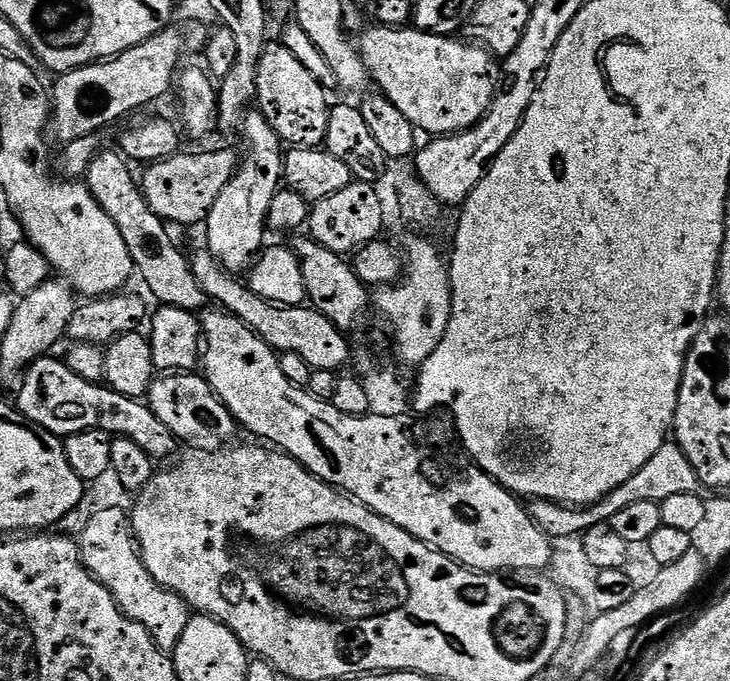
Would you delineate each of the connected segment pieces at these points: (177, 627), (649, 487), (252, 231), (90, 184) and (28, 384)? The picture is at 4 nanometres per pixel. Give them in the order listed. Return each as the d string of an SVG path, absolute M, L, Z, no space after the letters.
M97 507L90 522L86 522L86 530L78 538L78 543L84 569L110 590L122 614L143 626L164 652L173 652L178 646L178 638L182 638L182 630L188 625L190 609L178 593L163 588L154 574L146 570L140 546L132 535L129 513L120 508Z
M669 442L634 474L634 478L626 478L618 490L610 490L604 499L596 504L587 506L569 506L567 504L556 504L553 500L532 500L527 505L528 514L532 521L546 534L548 539L557 542L567 536L579 536L588 532L594 526L607 524L618 514L618 510L626 510L626 506L634 506L634 502L662 501L671 498L673 494L690 494L691 492L699 493L702 485L694 466L686 458L686 454L681 450L680 445L675 442Z
M258 110L249 111L244 118L242 133L244 144L248 149L239 161L236 175L226 182L222 194L214 198L214 206L206 221L208 228L208 244L206 251L214 254L218 262L231 274L247 273L256 263L265 247L264 232L268 223L270 202L274 202L274 194L281 191L284 175L285 149L278 134L266 122L266 118Z
M101 151L90 162L90 170L86 177L86 187L90 194L110 214L110 222L118 226L118 234L122 234L122 242L126 242L126 250L132 259L133 269L144 279L146 287L152 291L151 299L165 308L181 308L187 312L199 313L205 307L206 297L202 286L194 278L187 255L180 253L178 245L172 241L169 225L150 210L146 202L138 176L132 173L133 165L119 151Z
M52 359L36 360L23 373L24 385L14 399L14 404L27 420L61 438L86 430L107 432L113 438L138 442L138 446L154 458L177 451L176 435L168 429L166 422L162 422L162 418L152 412L147 403L126 398L103 383L92 384L86 378L78 378L78 374L74 374L74 370L70 370L63 359Z

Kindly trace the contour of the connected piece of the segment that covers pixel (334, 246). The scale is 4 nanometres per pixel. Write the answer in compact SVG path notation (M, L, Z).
M354 182L330 198L322 198L311 205L306 225L311 239L318 241L326 250L337 252L342 257L355 254L371 240L381 239L384 228L384 204L380 201L377 189L371 184Z

